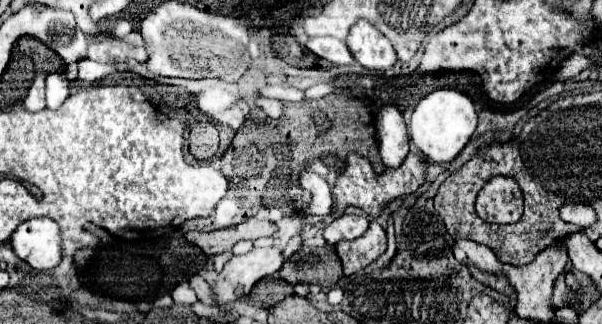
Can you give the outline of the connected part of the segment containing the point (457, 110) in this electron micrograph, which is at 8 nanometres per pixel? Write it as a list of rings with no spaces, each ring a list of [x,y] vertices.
[[[438,89],[426,95],[414,109],[410,119],[410,137],[414,145],[428,157],[430,163],[448,163],[464,149],[476,131],[476,111],[468,95],[458,89]]]

